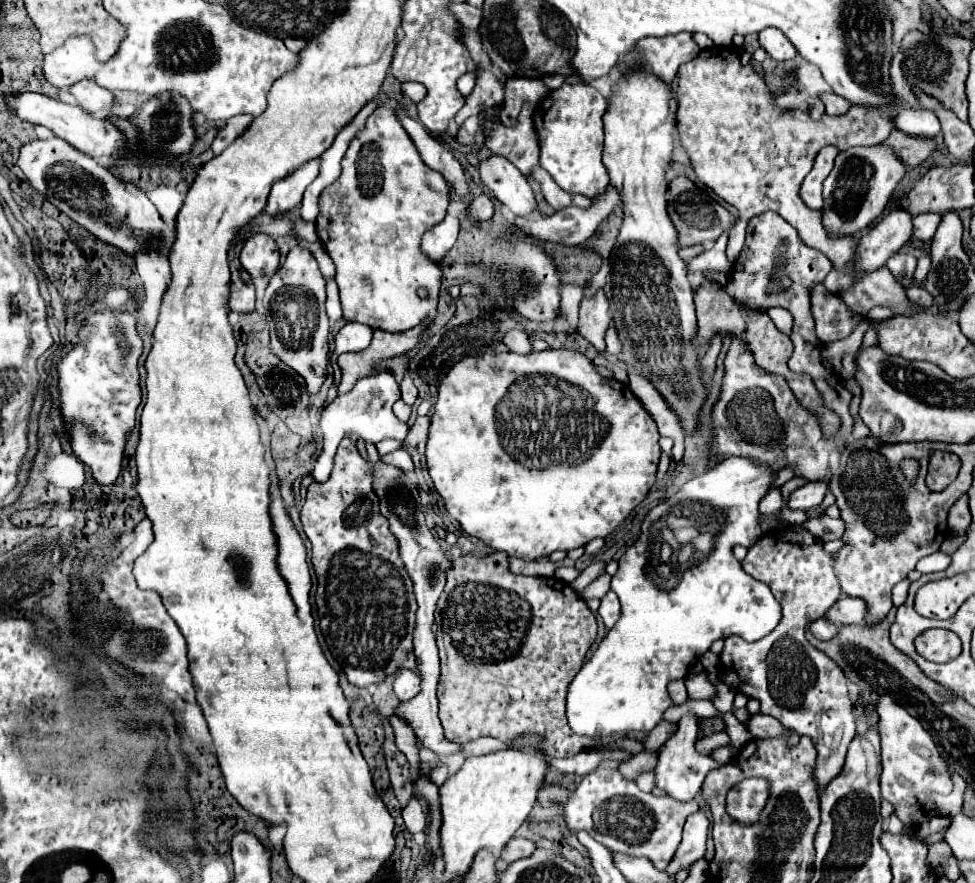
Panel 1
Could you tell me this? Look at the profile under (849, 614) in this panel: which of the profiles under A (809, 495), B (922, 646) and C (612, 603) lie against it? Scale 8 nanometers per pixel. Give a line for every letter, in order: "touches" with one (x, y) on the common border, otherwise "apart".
A: apart
B: apart
C: apart

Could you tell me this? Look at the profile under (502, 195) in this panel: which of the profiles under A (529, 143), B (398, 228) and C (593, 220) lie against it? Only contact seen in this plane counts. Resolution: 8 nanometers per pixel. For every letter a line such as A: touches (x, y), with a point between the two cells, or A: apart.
A: touches (510, 162)
B: apart
C: touches (523, 217)

